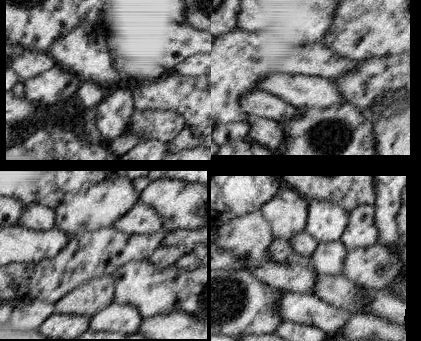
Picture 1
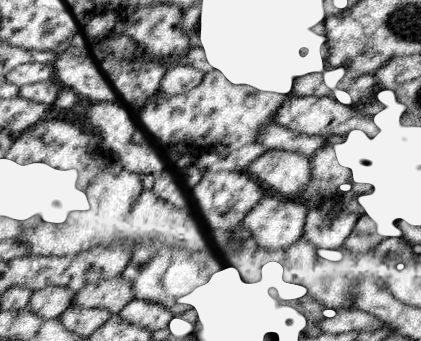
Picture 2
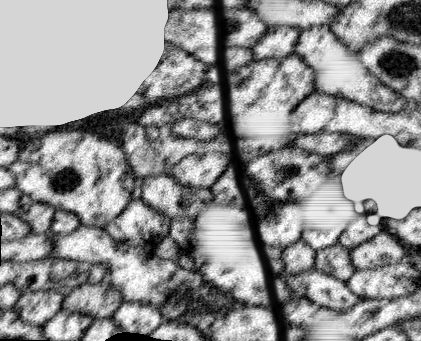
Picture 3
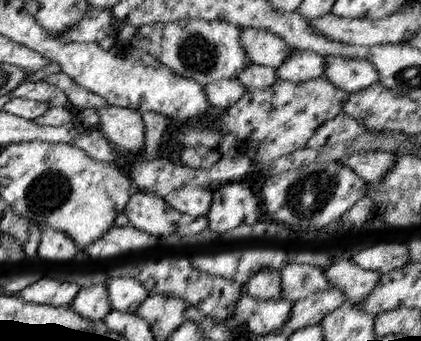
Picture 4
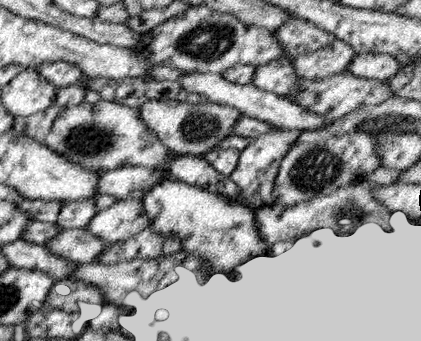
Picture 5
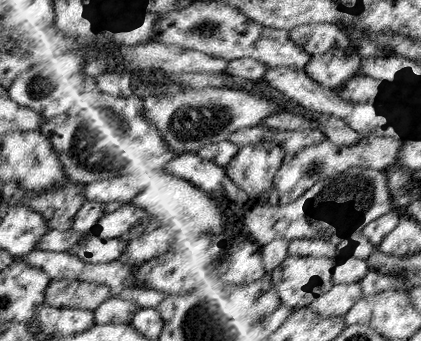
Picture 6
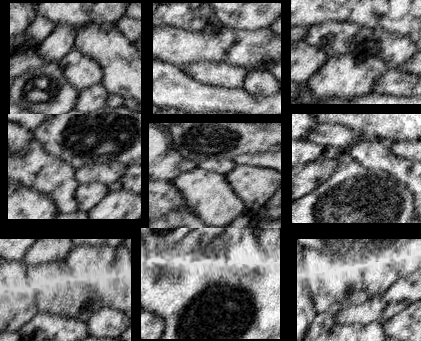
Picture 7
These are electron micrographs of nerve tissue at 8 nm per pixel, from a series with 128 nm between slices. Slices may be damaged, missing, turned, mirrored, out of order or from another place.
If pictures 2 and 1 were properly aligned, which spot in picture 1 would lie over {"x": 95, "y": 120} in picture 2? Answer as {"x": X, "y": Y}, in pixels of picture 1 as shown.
{"x": 97, "y": 115}

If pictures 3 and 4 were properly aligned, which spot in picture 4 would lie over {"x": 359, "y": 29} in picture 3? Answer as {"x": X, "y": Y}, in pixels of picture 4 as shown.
{"x": 380, "y": 47}

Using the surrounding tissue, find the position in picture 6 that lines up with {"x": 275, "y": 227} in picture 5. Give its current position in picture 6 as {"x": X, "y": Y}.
{"x": 269, "y": 228}

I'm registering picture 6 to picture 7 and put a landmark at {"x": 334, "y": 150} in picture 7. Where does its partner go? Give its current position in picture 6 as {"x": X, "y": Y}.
{"x": 328, "y": 143}

